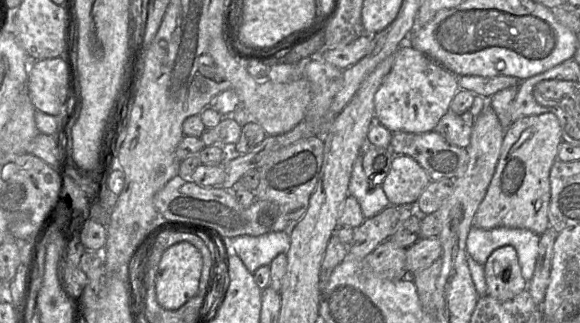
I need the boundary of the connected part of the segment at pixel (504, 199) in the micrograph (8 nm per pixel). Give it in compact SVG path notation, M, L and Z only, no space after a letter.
M552 113L526 116L513 122L505 131L495 172L472 225L484 230L498 227L527 229L541 236L550 227L549 177L562 141L558 118Z

